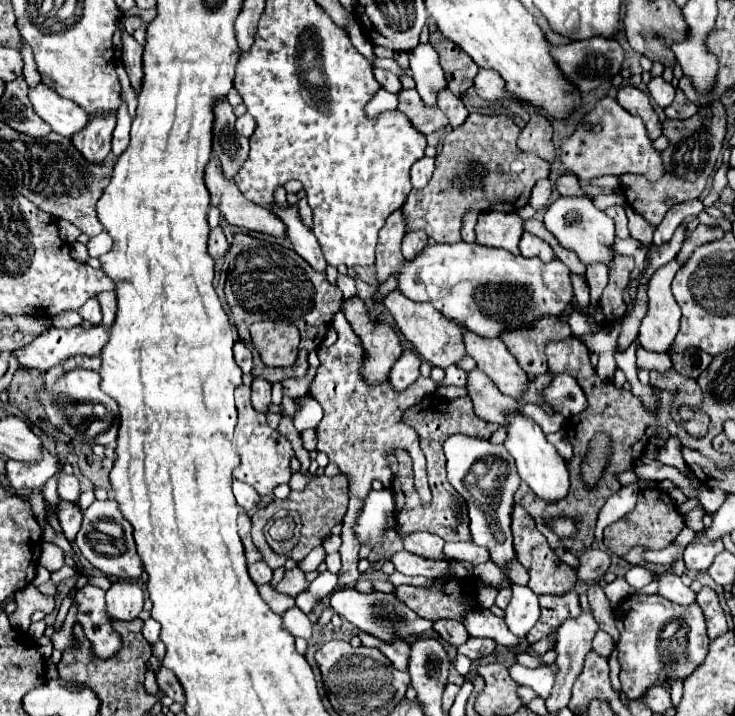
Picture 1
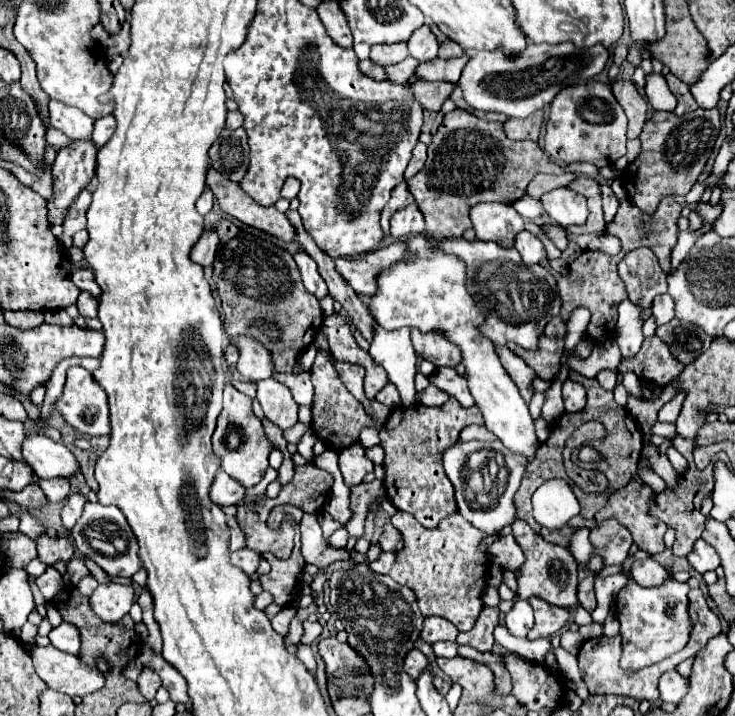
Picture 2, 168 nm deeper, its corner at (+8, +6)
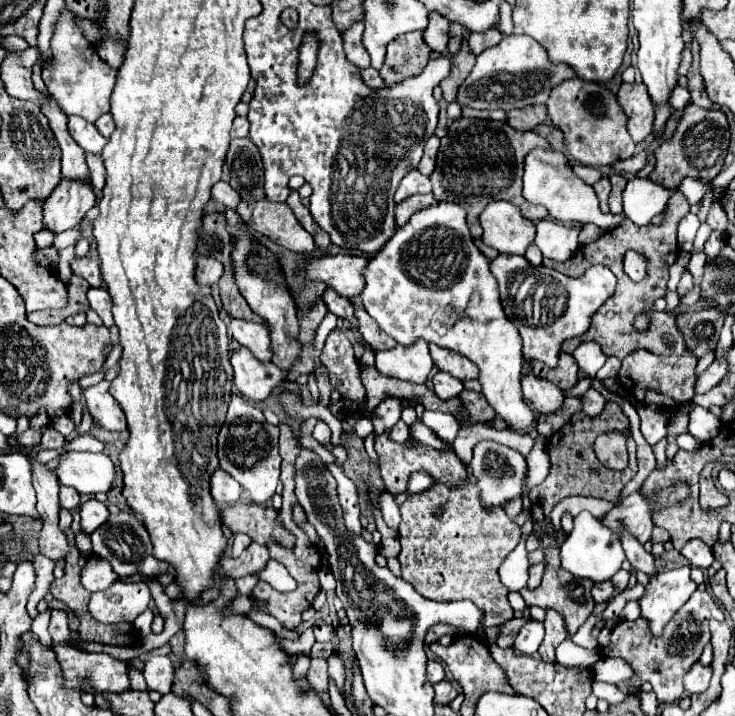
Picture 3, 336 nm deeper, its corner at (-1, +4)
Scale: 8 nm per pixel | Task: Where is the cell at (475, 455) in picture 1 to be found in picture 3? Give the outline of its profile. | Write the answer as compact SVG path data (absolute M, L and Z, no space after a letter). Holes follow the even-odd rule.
M480 441L474 447L470 465L472 475L478 477L480 499L484 505L504 505L522 493L522 477L526 473L526 459L522 453L494 441ZM504 467L512 469L514 475L500 475Z

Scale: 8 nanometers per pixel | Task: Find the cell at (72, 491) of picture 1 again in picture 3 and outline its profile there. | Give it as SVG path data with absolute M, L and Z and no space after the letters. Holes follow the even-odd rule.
M60 485L60 505L66 507L68 511L76 509L80 505L80 493L74 491L74 487L66 487L66 485Z

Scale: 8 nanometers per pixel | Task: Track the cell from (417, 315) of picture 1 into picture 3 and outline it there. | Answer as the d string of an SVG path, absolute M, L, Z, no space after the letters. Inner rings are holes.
M434 343L430 345L430 355L432 355L434 365L440 371L446 371L446 373L450 373L452 377L456 377L460 381L478 377L478 367L474 367L474 363L470 359L466 359L464 355L458 355L458 353L450 351L450 349L436 347Z

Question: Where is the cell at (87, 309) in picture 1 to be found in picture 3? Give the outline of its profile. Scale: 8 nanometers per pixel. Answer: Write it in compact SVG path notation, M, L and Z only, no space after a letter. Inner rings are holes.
M106 287L90 289L88 301L90 301L90 307L102 317L104 325L112 327L114 325L114 321L112 321L112 299L110 299L110 293L106 291Z

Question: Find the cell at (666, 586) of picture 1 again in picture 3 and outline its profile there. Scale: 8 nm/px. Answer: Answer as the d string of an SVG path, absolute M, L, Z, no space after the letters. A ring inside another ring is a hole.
M622 529L620 541L622 541L622 547L624 547L626 559L632 563L632 567L636 571L644 571L648 575L656 575L656 567L654 567L652 553L648 553L634 535L630 535L626 529Z

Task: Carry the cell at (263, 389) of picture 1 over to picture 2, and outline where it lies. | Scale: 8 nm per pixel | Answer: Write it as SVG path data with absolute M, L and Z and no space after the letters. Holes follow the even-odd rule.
M235 337L233 343L239 347L241 357L237 361L237 371L249 381L261 381L273 375L273 361L269 351L251 337Z

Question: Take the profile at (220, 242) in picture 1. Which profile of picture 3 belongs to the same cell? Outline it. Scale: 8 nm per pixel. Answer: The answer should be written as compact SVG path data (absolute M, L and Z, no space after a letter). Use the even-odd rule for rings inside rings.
M198 257L196 259L196 281L200 285L214 285L222 275L222 263L212 257Z

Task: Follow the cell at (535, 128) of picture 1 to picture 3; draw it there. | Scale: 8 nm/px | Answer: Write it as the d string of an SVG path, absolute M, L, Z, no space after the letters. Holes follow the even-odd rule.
M534 105L506 113L508 125L512 125L518 131L532 131L536 125L544 123L544 119L546 119L546 105Z

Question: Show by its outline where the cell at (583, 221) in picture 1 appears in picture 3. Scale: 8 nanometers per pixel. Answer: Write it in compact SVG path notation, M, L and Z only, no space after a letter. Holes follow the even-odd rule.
M536 147L524 159L524 199L532 205L542 205L548 209L548 215L556 221L570 221L570 223L596 223L602 229L618 227L626 217L602 213L598 209L598 197L594 195L592 185L584 183L574 169L568 165L568 159L556 149L540 149Z

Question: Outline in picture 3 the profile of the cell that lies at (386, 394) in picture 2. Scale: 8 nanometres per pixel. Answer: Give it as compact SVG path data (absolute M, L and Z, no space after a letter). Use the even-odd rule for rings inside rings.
M384 399L372 413L372 423L376 435L384 433L388 427L394 427L402 413L402 401L400 399Z

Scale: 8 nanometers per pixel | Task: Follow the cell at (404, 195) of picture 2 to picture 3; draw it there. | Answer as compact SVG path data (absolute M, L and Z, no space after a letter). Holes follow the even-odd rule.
M412 169L406 173L406 177L400 181L400 187L396 191L396 203L400 203L402 199L406 199L408 195L414 195L414 193L430 193L432 191L432 185L430 185L430 179L424 177L418 169Z

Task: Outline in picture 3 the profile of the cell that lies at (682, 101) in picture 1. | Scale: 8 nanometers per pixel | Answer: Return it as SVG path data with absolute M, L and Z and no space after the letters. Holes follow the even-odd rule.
M692 39L694 61L692 61L692 67L690 67L690 73L688 73L688 89L690 89L690 95L692 95L692 103L710 109L712 103L708 101L708 95L706 95L706 89L704 89L704 83L702 83L702 75L700 75L700 67L698 67L698 53L700 53L700 45L698 45L696 39Z

